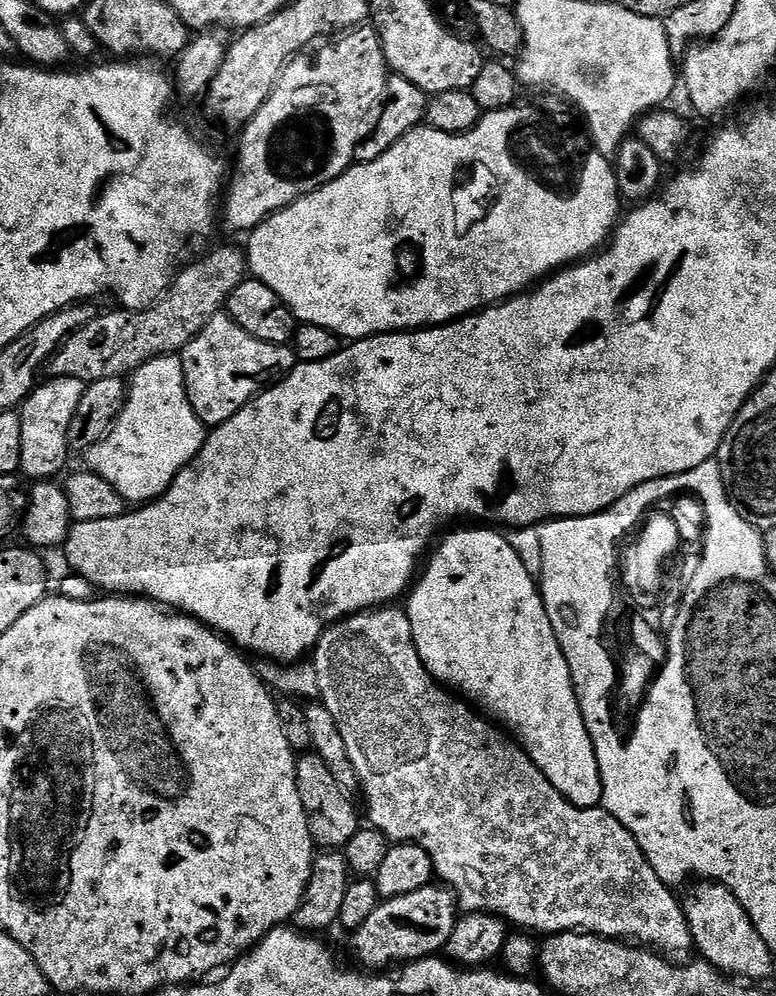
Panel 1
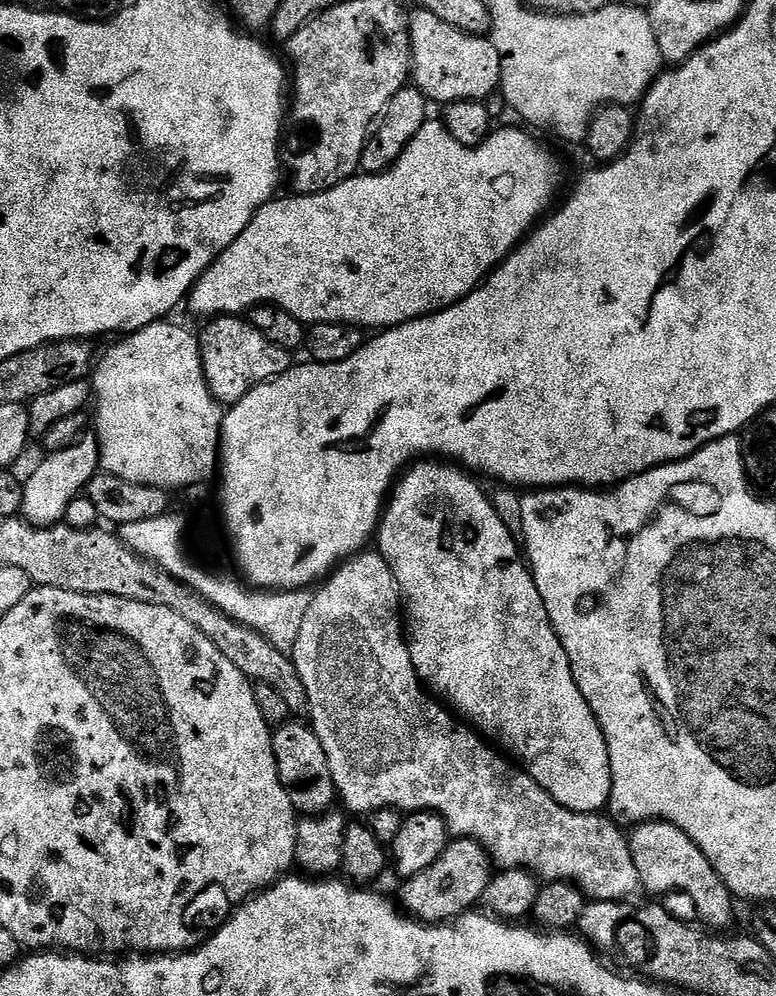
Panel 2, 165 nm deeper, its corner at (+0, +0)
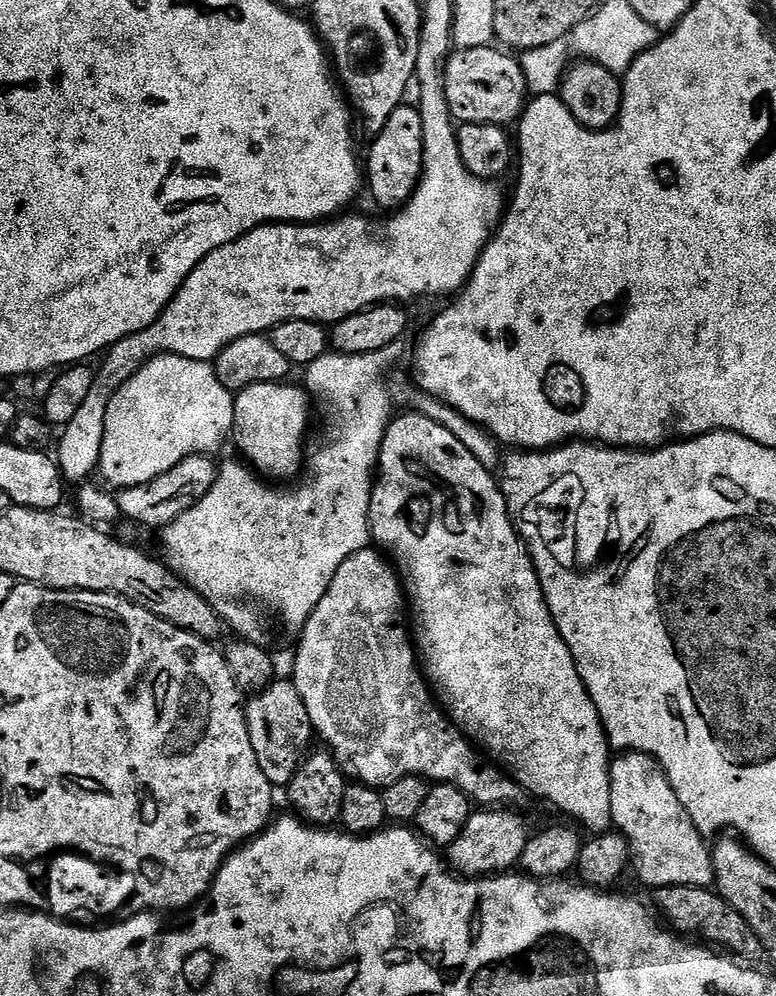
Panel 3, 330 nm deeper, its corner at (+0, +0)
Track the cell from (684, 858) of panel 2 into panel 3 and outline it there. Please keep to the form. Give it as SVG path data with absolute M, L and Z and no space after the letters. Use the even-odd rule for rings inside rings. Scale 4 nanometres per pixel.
M625 751L611 761L610 764L610 814L615 831L620 832L628 840L628 848L632 851L631 871L652 890L674 886L698 886L712 888L716 883L716 871L712 865L712 854L709 841L694 826L690 814L686 814L686 806L678 802L678 794L664 777L656 759L644 752Z

